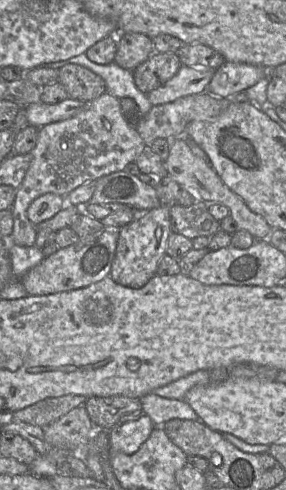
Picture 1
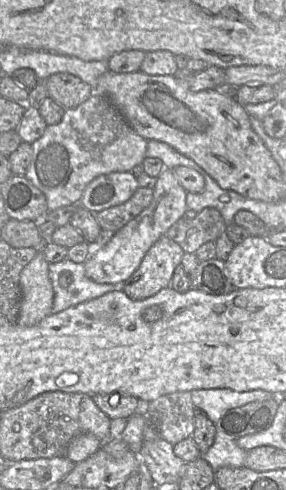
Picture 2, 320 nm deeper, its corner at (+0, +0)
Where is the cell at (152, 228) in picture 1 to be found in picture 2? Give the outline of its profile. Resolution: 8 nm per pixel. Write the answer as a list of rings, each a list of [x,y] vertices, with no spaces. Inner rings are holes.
[[[166,235],[148,250],[135,272],[122,284],[122,290],[132,300],[149,298],[169,287],[175,268],[185,251]]]

